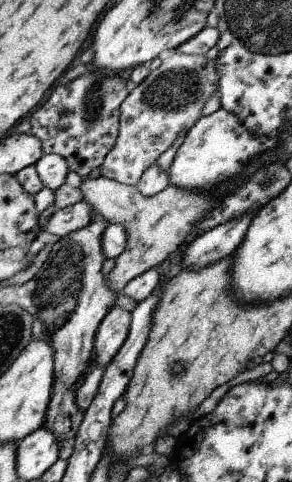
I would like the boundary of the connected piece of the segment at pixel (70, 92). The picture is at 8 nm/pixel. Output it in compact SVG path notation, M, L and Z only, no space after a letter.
M93 67L91 72L77 77L69 84L57 86L51 92L51 96L45 100L45 104L41 104L41 108L37 108L31 114L30 133L42 142L42 153L44 155L55 153L63 156L70 170L75 171L82 179L87 177L94 168L99 168L109 151L115 146L118 137L121 104L130 93L126 79L125 74L109 74L103 68Z

